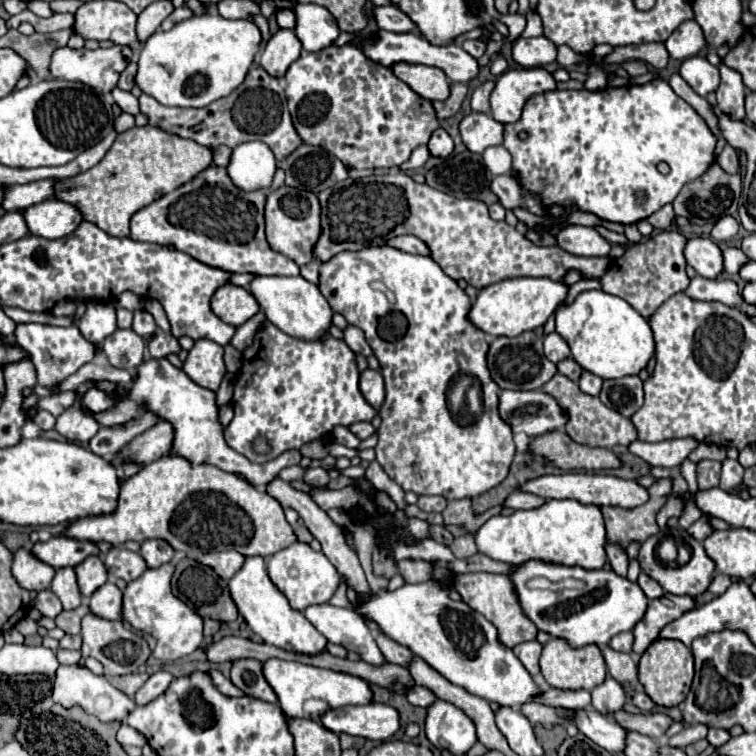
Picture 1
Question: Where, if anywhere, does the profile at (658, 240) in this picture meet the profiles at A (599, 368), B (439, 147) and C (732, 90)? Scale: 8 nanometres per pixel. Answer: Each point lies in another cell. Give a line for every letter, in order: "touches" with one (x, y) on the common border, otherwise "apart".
A: touches (625, 301)
B: apart
C: apart

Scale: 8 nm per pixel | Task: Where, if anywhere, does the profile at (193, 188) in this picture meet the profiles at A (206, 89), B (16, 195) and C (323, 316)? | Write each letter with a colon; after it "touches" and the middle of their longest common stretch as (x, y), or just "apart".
A: apart
B: apart
C: touches (277, 275)

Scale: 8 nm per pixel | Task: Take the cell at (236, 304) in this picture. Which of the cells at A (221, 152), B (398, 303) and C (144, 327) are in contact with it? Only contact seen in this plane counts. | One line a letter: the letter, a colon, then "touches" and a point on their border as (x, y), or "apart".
A: apart
B: apart
C: apart

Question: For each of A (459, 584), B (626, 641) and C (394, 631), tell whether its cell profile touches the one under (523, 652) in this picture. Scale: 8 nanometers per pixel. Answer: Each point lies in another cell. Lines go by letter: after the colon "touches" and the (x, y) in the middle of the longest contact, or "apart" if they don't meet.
A: touches (523, 641)
B: apart
C: touches (522, 664)

